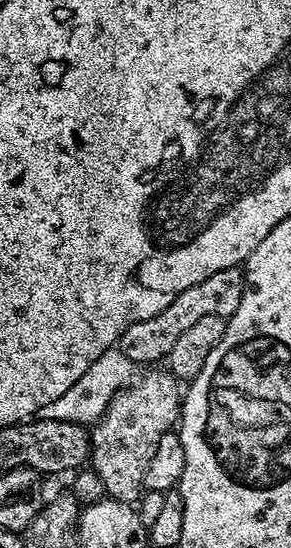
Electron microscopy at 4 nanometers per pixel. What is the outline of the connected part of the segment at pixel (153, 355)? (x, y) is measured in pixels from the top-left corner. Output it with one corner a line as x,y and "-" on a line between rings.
228,267
224,271
216,271
216,275
208,275
208,279
196,283
196,287
180,291
180,295
176,295
176,299
172,299
172,303
168,303
168,307
164,307
160,315
152,315
152,319
140,319
140,323
132,323
132,327
128,327
124,335
120,335
117,349
138,367
165,362
176,339
180,339
180,334
187,327
193,327
199,319
204,319
204,315
220,315
227,319
232,316
236,307
240,307
243,284
244,273
239,267

